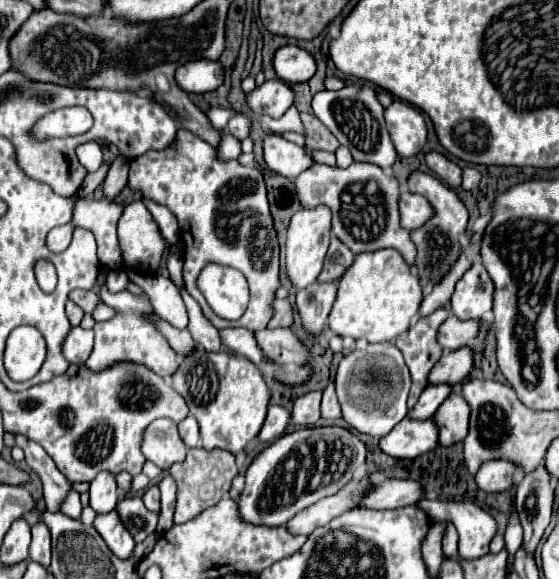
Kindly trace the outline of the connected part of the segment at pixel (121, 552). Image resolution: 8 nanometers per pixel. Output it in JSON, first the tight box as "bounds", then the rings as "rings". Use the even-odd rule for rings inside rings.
{"bounds":[94,510,134,558],"rings":[[[112,510],[110,514],[98,514],[94,520],[94,528],[118,558],[128,558],[132,554],[134,538],[128,534],[126,526],[122,526],[116,510]]]}

